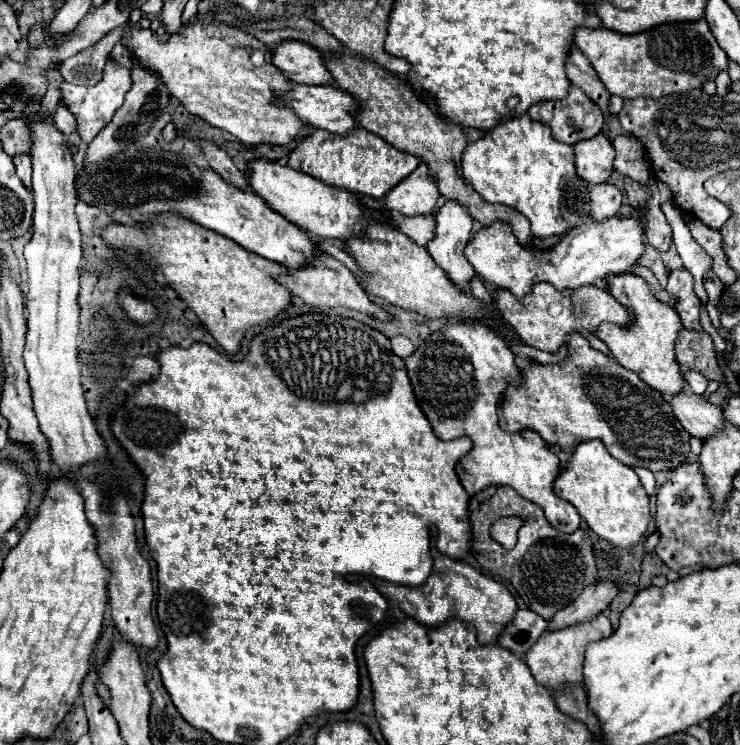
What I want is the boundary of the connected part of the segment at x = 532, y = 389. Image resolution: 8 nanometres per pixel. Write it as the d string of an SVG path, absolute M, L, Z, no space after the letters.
M572 333L566 337L568 357L560 363L532 363L528 369L522 369L520 385L508 385L504 399L498 409L498 421L505 431L522 431L530 429L536 431L548 445L560 445L562 449L574 447L582 441L600 439L606 449L628 467L646 467L650 471L672 471L684 463L684 459L692 459L688 435L676 417L672 417L668 403L664 397L650 389L644 381L638 379L636 373L620 367L616 359L602 355L600 351L592 349L588 339L580 333Z

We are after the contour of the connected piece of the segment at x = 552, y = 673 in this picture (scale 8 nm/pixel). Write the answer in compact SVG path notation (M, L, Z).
M594 615L592 619L586 619L582 623L570 625L566 629L560 631L544 631L540 635L540 639L526 651L526 665L530 667L534 679L544 685L548 691L552 691L554 687L562 687L564 683L568 685L576 685L582 683L582 663L584 663L584 647L592 641L598 639L606 639L608 635L612 635L612 625L610 619L606 615Z

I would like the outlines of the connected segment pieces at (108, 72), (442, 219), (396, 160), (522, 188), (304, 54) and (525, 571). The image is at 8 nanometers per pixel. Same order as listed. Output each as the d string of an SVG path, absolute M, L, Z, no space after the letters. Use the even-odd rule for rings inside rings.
M110 59L106 63L102 81L98 81L94 87L80 87L80 85L72 85L72 83L62 83L62 89L60 89L62 101L76 115L76 131L84 143L90 143L110 123L114 111L122 105L124 95L128 93L130 85L132 85L130 71L120 67L116 61L110 61Z
M444 203L436 215L436 237L428 243L428 253L432 255L436 265L442 267L446 271L448 279L464 293L472 293L470 281L476 275L470 261L464 257L464 247L468 245L470 229L472 229L472 217L464 211L464 207L460 207L460 203Z
M362 127L354 129L350 135L332 135L324 129L314 129L308 137L304 137L296 149L290 153L290 167L296 171L304 171L328 185L342 187L352 193L362 193L372 199L384 197L396 183L400 183L404 177L408 177L418 165L420 159L414 155L402 153L398 149L392 149L390 143L380 139L378 135L372 135L364 131Z
M528 113L502 119L496 127L486 131L484 137L480 137L474 143L468 143L462 153L462 175L488 203L502 203L526 215L530 219L534 237L544 239L550 235L560 235L574 229L580 223L590 221L588 219L588 187L590 185L584 183L584 179L576 175L572 147L554 139L550 127L544 125L542 121L530 119Z
M282 41L272 49L272 65L292 83L304 85L328 85L328 71L320 63L320 53L304 41Z
M488 487L476 493L468 505L468 521L472 527L470 553L480 567L508 579L528 609L546 621L550 621L556 611L572 603L572 599L576 599L576 595L580 595L580 591L592 585L598 577L596 553L588 533L578 529L572 535L564 535L552 529L542 509L536 503L522 499L512 487ZM512 515L520 515L526 523L518 533L516 547L506 551L502 545L490 539L490 525L500 517Z

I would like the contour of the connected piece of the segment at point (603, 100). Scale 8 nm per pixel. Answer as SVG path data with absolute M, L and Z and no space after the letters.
M572 45L570 51L568 51L566 75L574 85L582 87L584 93L588 93L594 103L600 105L600 109L604 111L604 117L608 119L610 117L608 115L608 99L610 99L610 95L608 95L608 91L604 91L604 85L600 83L596 71L588 63L588 59L584 59L584 55L580 53L580 49L576 45Z

